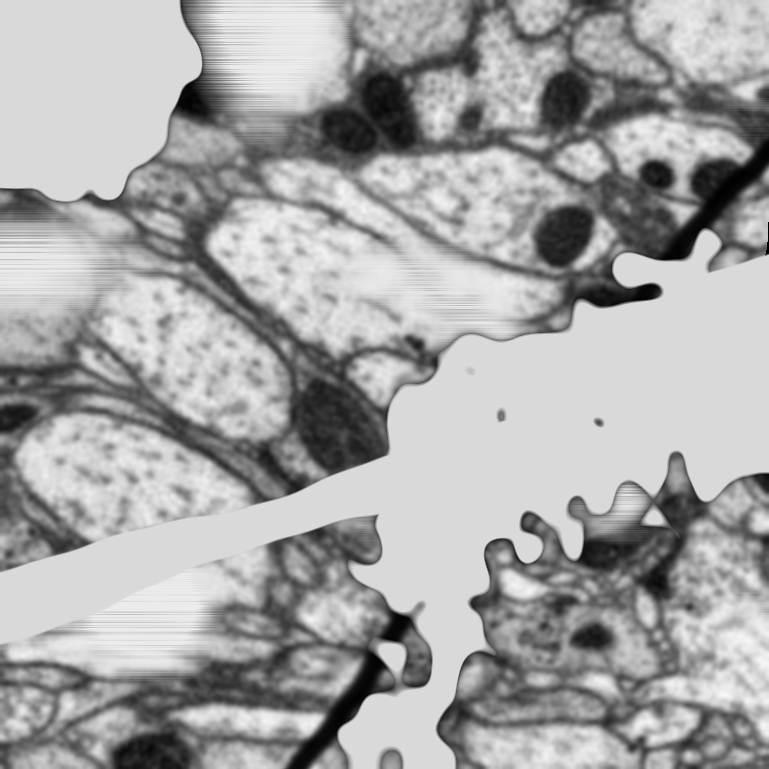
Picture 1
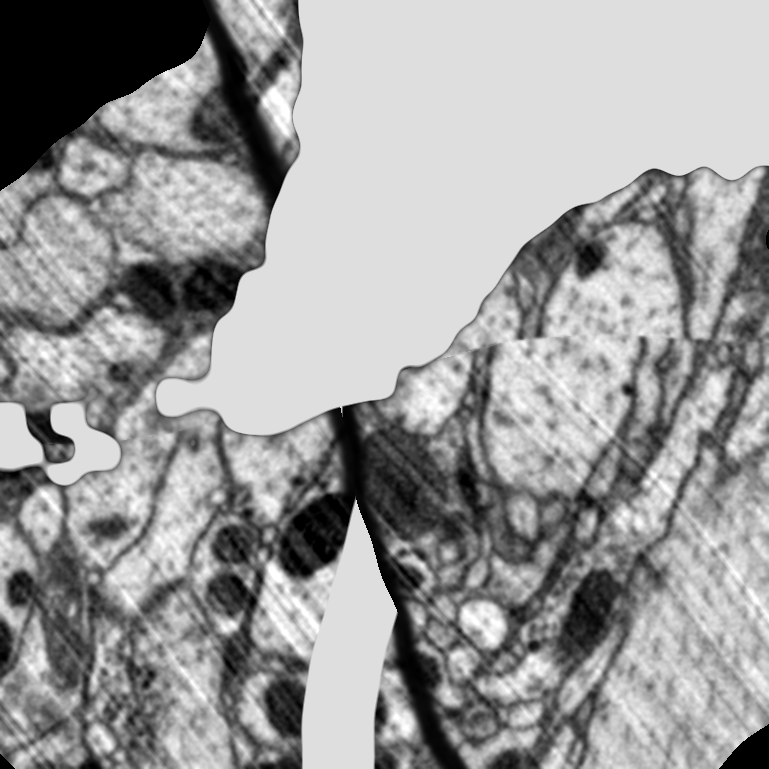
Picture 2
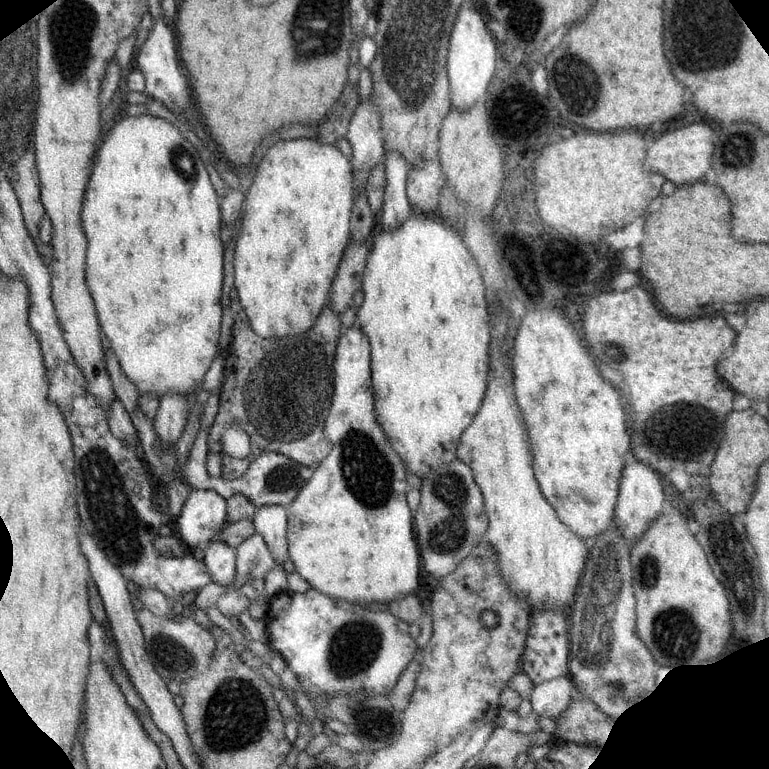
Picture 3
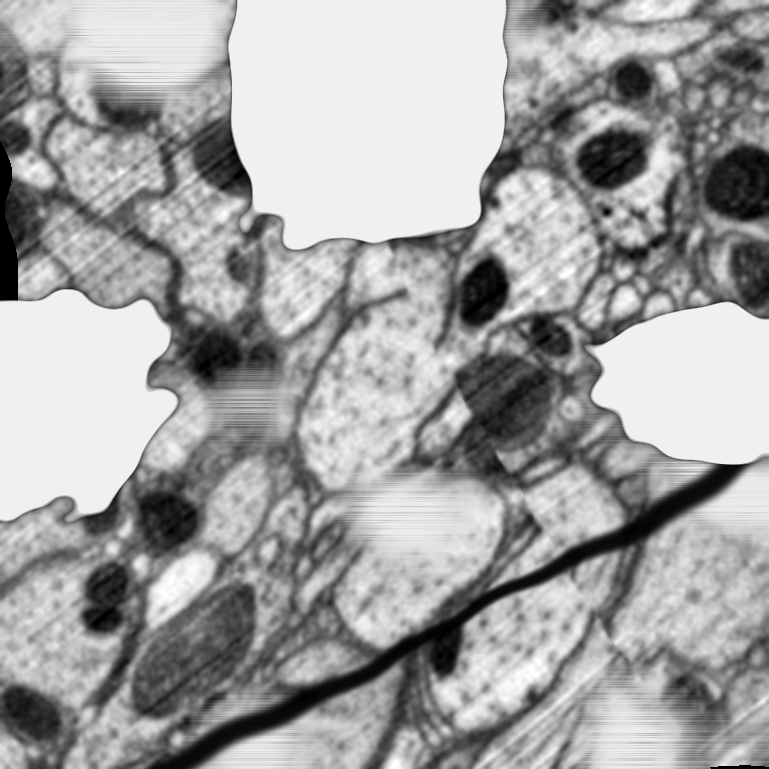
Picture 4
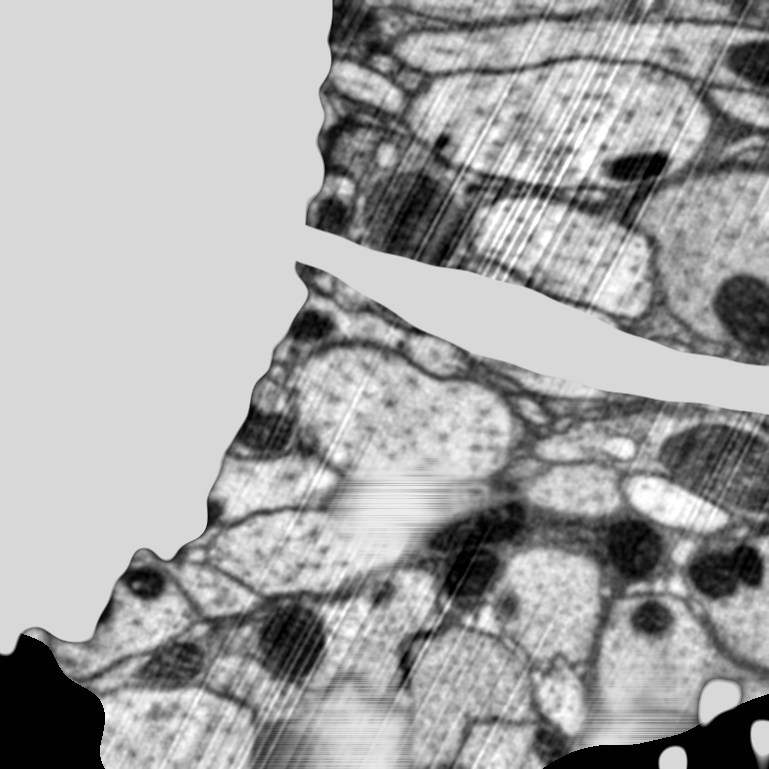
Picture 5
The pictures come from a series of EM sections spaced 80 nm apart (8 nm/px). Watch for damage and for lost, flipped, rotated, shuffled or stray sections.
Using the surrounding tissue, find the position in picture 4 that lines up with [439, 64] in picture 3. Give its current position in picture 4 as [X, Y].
[196, 611]

